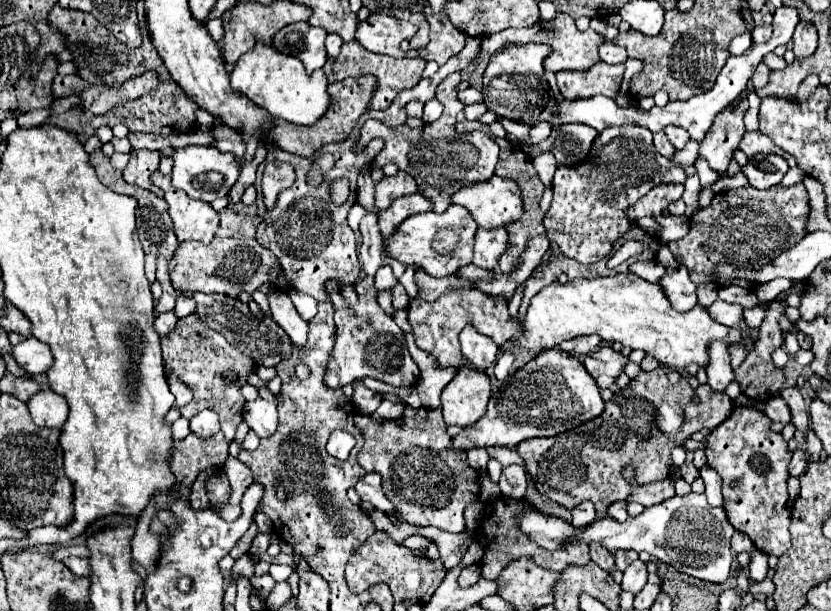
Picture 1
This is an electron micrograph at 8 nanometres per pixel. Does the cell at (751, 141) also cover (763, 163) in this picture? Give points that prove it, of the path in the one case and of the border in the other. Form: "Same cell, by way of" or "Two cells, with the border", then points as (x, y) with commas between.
Two cells, with the border (749, 157), (754, 156), (754, 154), (761, 153), (777, 154), (784, 158), (784, 160), (787, 160), (789, 167)

